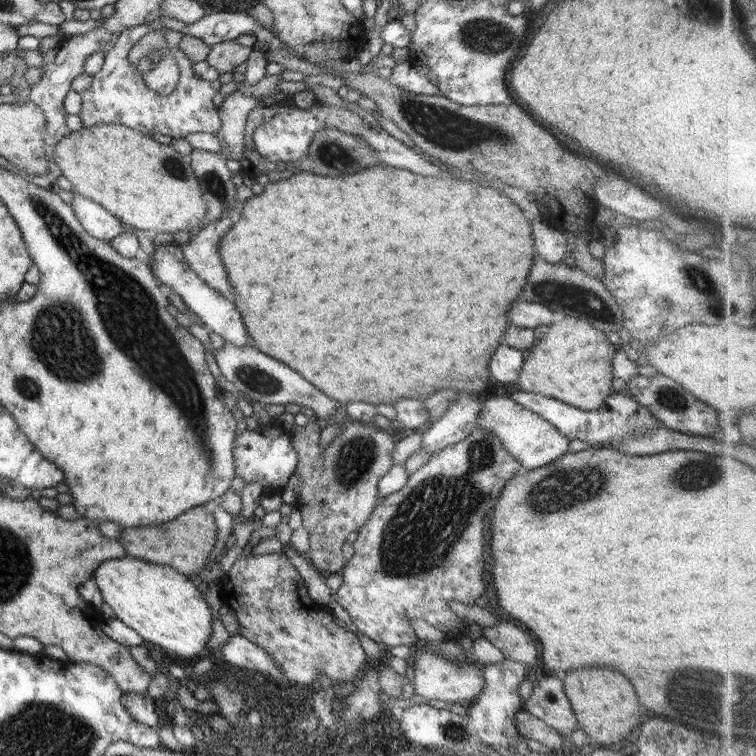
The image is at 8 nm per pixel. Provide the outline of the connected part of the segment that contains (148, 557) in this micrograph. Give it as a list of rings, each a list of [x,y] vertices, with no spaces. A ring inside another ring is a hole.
[[[209,506],[188,509],[174,520],[148,526],[148,528],[124,528],[119,541],[124,545],[127,554],[154,564],[169,566],[180,574],[194,577],[207,566],[208,556],[214,550],[218,536],[218,526]]]

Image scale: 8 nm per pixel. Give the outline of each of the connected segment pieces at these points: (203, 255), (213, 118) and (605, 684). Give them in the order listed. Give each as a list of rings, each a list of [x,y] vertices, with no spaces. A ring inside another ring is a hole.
[[[224,211],[219,219],[208,222],[188,245],[182,245],[190,268],[226,300],[232,296],[228,294],[232,292],[232,286],[228,284],[228,274],[222,264],[219,242],[233,226],[232,223],[231,214]]]
[[[150,21],[122,31],[120,36],[117,36],[116,44],[105,52],[102,70],[92,76],[92,84],[81,92],[82,108],[79,117],[83,126],[88,128],[99,124],[121,124],[145,135],[158,132],[158,134],[171,136],[172,139],[179,139],[193,132],[212,134],[218,132],[221,127],[221,118],[212,98],[218,94],[222,84],[220,81],[202,80],[193,71],[194,62],[179,47],[181,35],[180,31],[163,27],[160,21]],[[155,30],[159,30],[164,35],[167,49],[181,70],[179,83],[168,96],[148,88],[142,78],[144,71],[156,66],[147,61],[150,54],[147,54],[143,60],[139,60],[137,64],[131,64],[128,60],[128,53],[134,44],[145,34]]]
[[[580,668],[570,670],[562,680],[564,692],[578,726],[590,737],[592,745],[618,747],[628,738],[632,729],[651,718],[650,712],[638,704],[632,684],[616,670],[608,668]]]

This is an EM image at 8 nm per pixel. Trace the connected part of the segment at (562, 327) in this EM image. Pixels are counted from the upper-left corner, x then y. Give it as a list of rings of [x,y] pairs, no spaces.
[[[564,317],[559,323],[550,325],[548,334],[527,351],[514,386],[592,412],[614,392],[612,381],[615,376],[610,362],[617,350],[618,346],[610,343],[607,333],[594,328],[587,320]]]

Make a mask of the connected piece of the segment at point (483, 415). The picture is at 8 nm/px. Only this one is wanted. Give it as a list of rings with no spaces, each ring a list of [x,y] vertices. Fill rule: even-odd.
[[[492,396],[488,400],[482,398],[476,428],[493,432],[502,441],[506,452],[512,455],[524,470],[546,466],[569,452],[568,444],[571,440],[553,424],[504,396]]]

